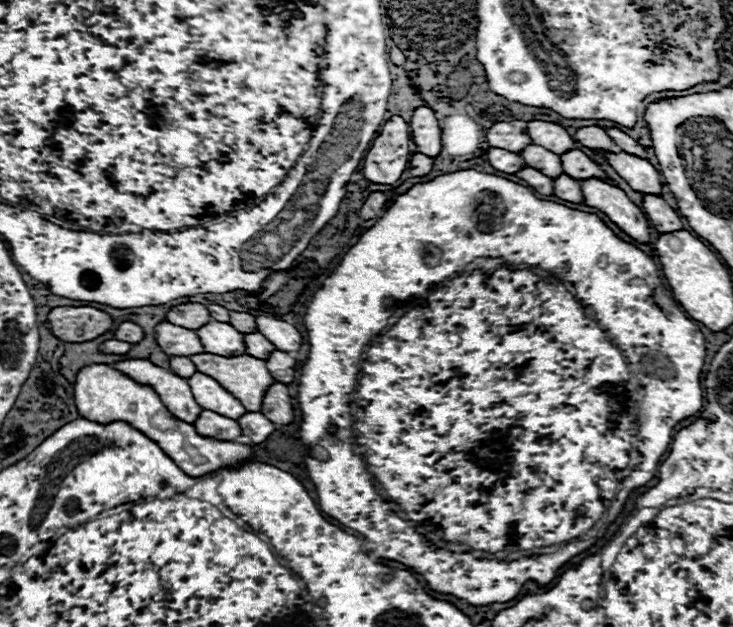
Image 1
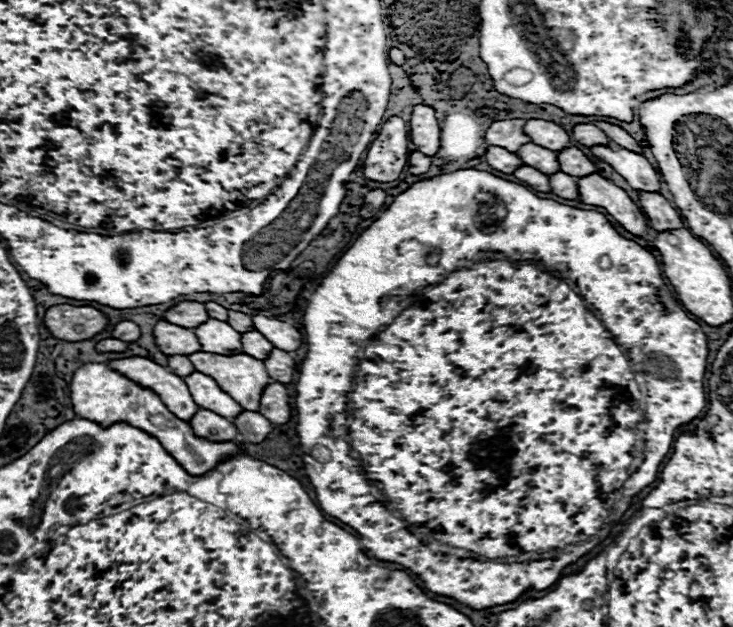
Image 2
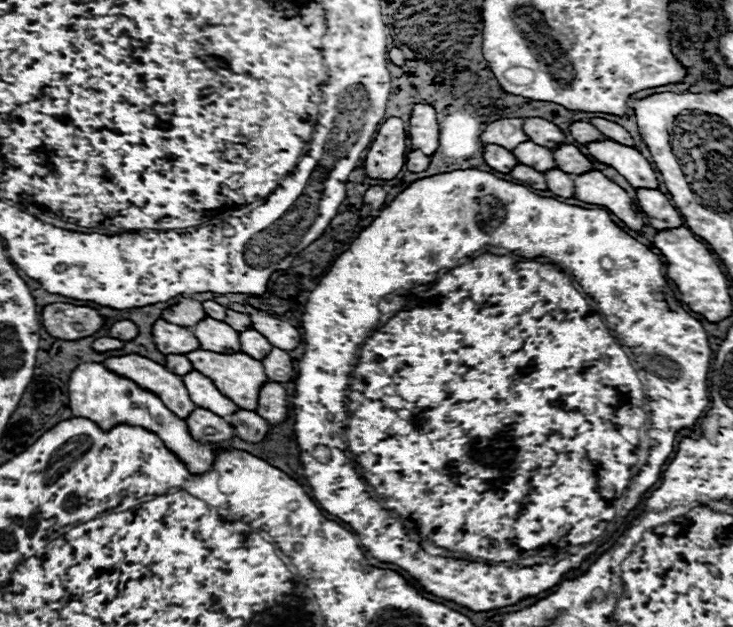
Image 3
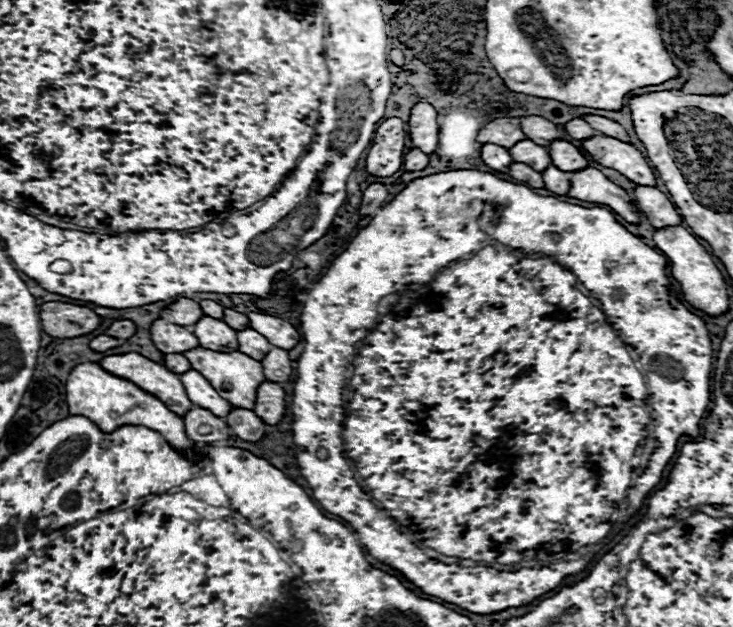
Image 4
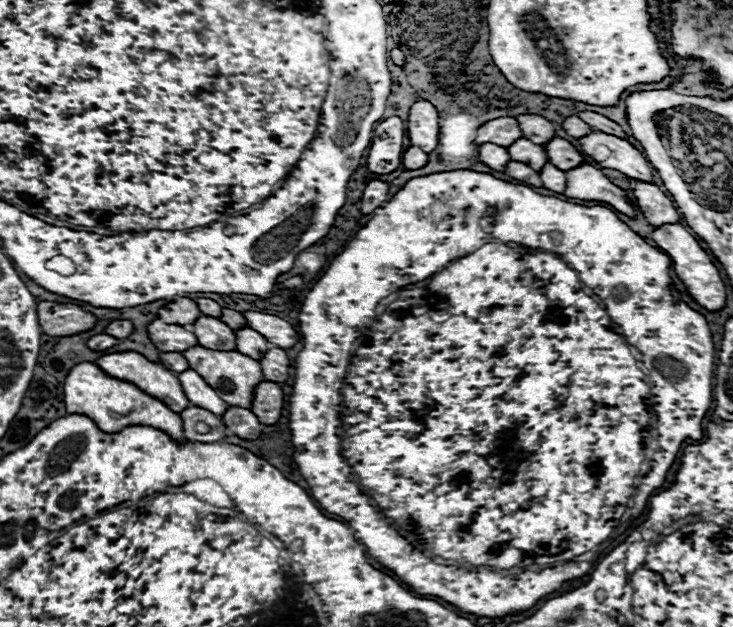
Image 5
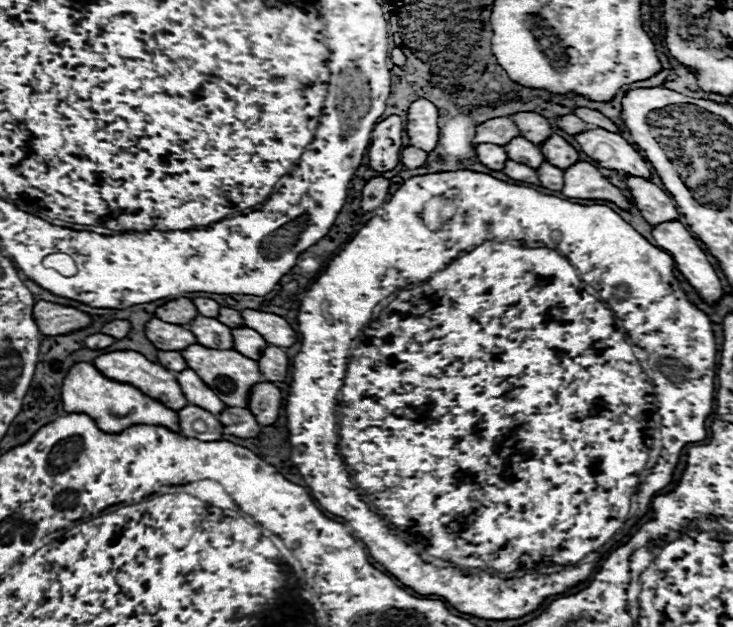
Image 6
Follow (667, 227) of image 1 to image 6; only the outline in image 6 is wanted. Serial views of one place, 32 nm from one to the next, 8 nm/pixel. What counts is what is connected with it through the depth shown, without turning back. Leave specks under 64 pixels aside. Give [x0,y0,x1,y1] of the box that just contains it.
[626,176,680,226]

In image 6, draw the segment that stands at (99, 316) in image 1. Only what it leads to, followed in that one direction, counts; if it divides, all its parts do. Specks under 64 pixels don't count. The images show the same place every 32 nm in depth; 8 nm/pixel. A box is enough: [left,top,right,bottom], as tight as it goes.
[34,300,92,336]

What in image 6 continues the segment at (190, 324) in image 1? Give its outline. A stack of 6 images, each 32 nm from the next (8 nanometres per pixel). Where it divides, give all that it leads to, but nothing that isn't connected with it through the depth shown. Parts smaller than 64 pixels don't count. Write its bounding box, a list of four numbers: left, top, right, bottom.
[156,298,200,326]

